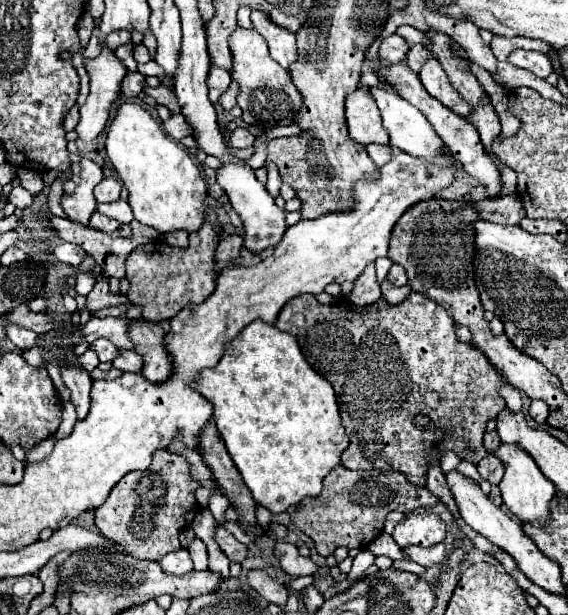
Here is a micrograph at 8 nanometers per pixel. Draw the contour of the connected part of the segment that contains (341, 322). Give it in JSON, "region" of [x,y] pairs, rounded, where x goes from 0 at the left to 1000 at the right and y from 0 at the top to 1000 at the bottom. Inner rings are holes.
{"region":[[[724,476],[706,496],[685,496],[667,486],[664,493],[632,502],[625,496],[604,499],[600,493],[565,496],[551,480],[530,480],[498,499],[484,528],[526,554],[540,590],[590,633],[597,675],[618,717],[611,733],[600,740],[600,753],[607,759],[671,766],[699,763],[713,769],[724,785],[748,789],[752,753],[766,743],[773,746],[787,730],[833,753],[843,753],[843,746],[857,740],[850,730],[854,694],[889,665],[889,649],[879,642],[879,633],[893,626],[893,616],[864,597],[868,590],[847,567],[805,551],[805,525],[798,515],[748,480]],[[516,509],[530,509],[537,515],[533,532],[519,532],[512,525]],[[734,672],[759,675],[766,701],[731,694],[724,681]]]}

